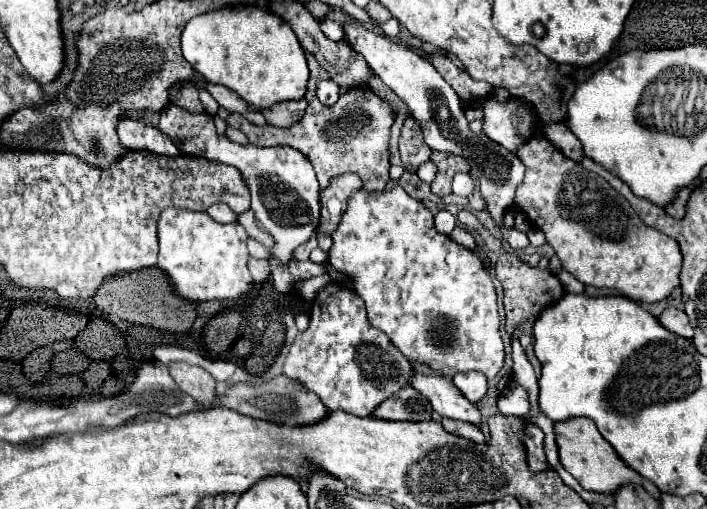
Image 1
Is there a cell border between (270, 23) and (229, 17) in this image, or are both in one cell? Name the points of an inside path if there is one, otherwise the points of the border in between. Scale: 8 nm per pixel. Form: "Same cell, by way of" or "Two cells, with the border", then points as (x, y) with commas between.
Same cell, by way of (268, 21)

